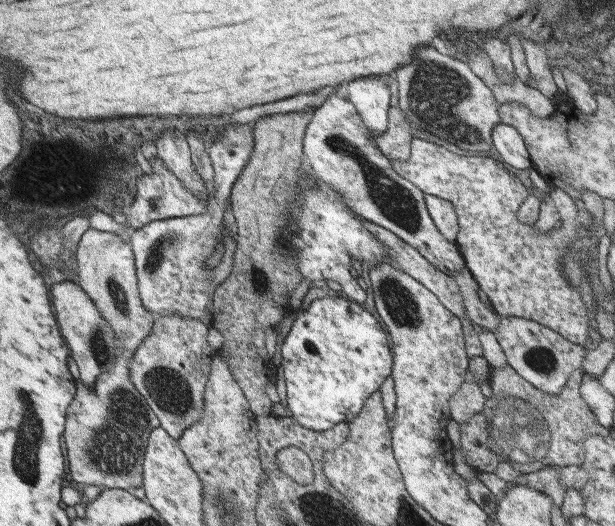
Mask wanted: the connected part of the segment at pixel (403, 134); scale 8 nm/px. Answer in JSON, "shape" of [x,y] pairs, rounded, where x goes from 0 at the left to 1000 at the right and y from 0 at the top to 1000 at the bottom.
{"shape":[[[647,200],[637,202],[631,215],[631,243],[613,255],[611,270],[618,270],[618,285],[631,293],[636,304],[663,304],[668,297],[670,251],[655,209]]]}

